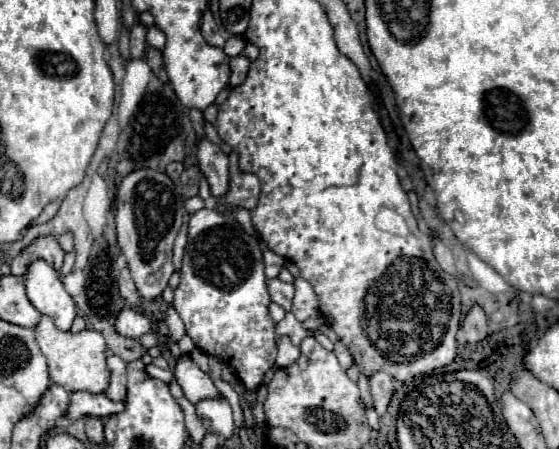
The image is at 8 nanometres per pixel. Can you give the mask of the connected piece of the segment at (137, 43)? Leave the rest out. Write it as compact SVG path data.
M135 24L133 30L131 30L131 58L133 60L143 58L145 56L145 46L147 46L145 26L143 24Z

